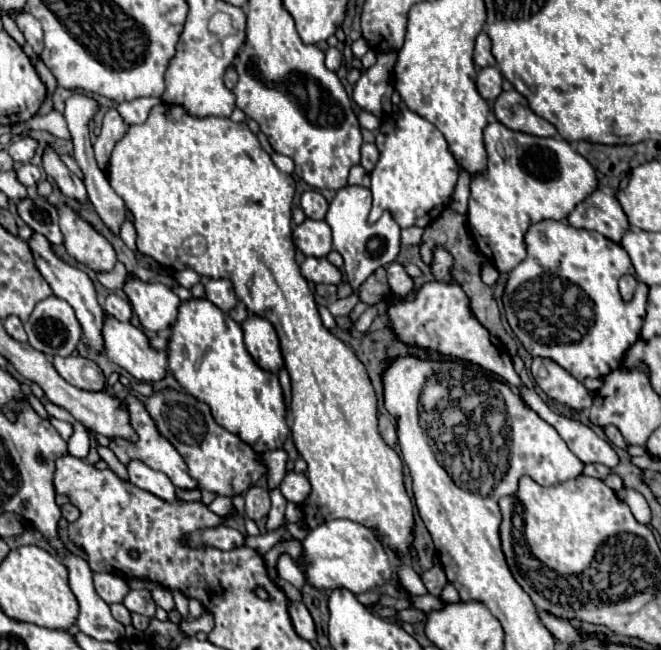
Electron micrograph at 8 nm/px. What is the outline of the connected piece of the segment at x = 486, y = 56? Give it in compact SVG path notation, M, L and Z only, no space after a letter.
M484 31L475 40L474 63L479 68L496 65L496 59L494 59L494 55L490 51L490 37Z

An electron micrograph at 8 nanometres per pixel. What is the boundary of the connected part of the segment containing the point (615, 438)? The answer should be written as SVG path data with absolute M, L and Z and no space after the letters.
M604 427L604 433L606 433L606 437L610 439L610 443L612 443L614 447L620 447L620 449L626 449L626 447L628 447L628 443L624 441L622 433L620 433L616 427Z

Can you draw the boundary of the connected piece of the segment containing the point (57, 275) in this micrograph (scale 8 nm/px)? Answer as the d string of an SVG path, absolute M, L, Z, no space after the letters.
M34 233L32 239L28 241L32 253L34 253L34 261L38 265L38 271L40 275L44 275L44 281L52 287L52 293L58 297L58 299L64 299L72 305L80 325L82 325L82 337L88 345L90 351L102 355L104 353L104 337L102 337L102 329L104 329L104 323L106 323L106 313L102 309L102 305L98 303L98 297L96 297L96 289L92 285L92 279L80 271L78 267L70 267L68 263L64 263L62 259L58 259L54 253L52 253L52 247L48 243L48 239L44 235L38 235Z

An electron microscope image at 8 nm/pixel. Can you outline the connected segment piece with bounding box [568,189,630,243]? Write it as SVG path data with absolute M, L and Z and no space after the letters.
M596 189L568 215L568 221L576 229L598 231L614 243L620 243L624 233L630 229L626 213L622 211L616 197Z

